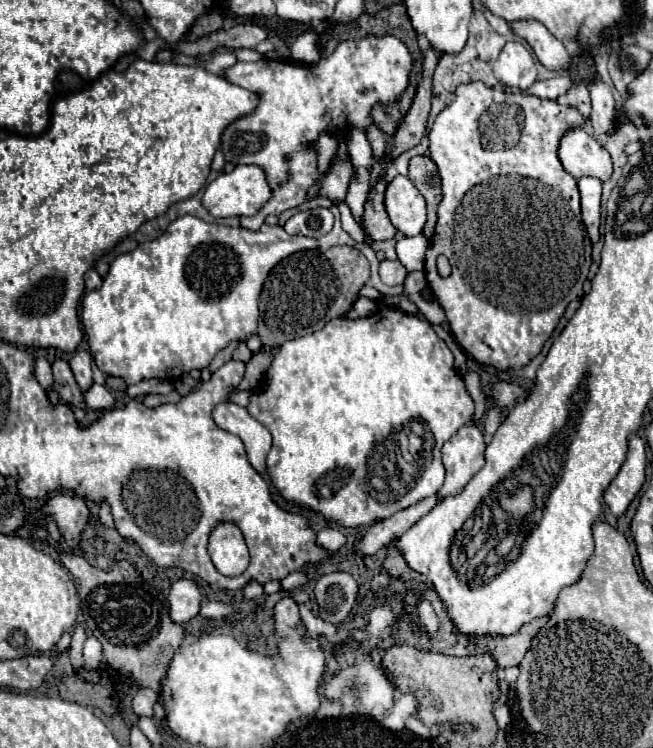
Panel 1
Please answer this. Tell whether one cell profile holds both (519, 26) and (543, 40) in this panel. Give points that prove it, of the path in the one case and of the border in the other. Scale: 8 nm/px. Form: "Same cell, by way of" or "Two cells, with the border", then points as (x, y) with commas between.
Same cell, by way of (533, 29)

